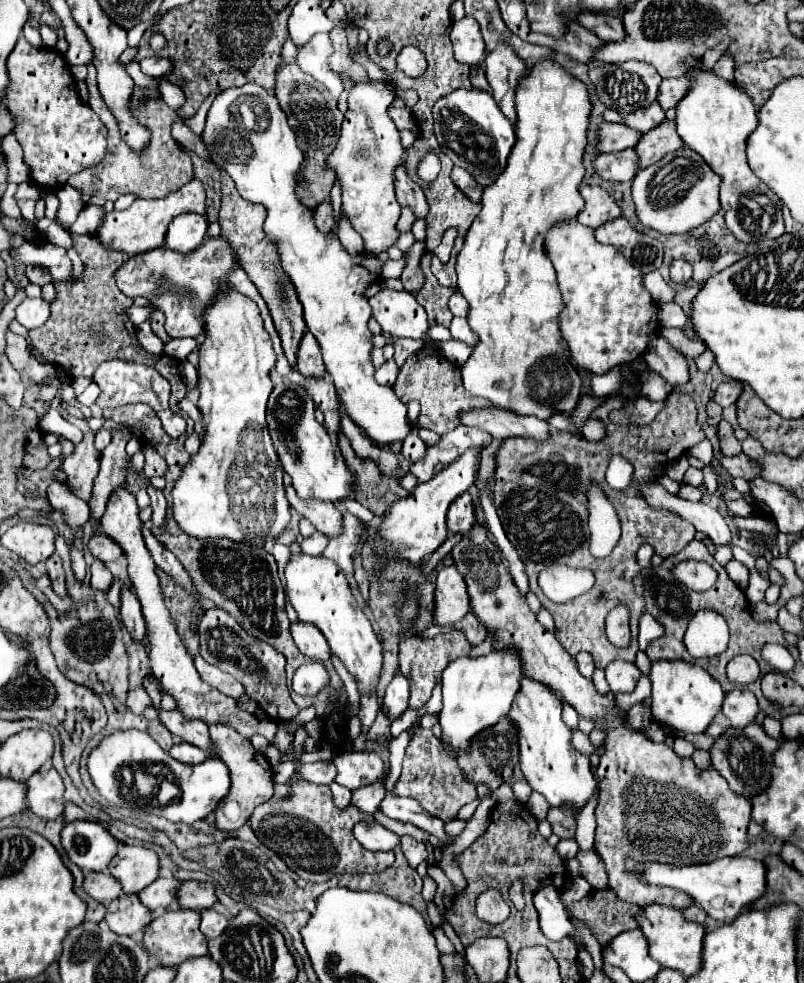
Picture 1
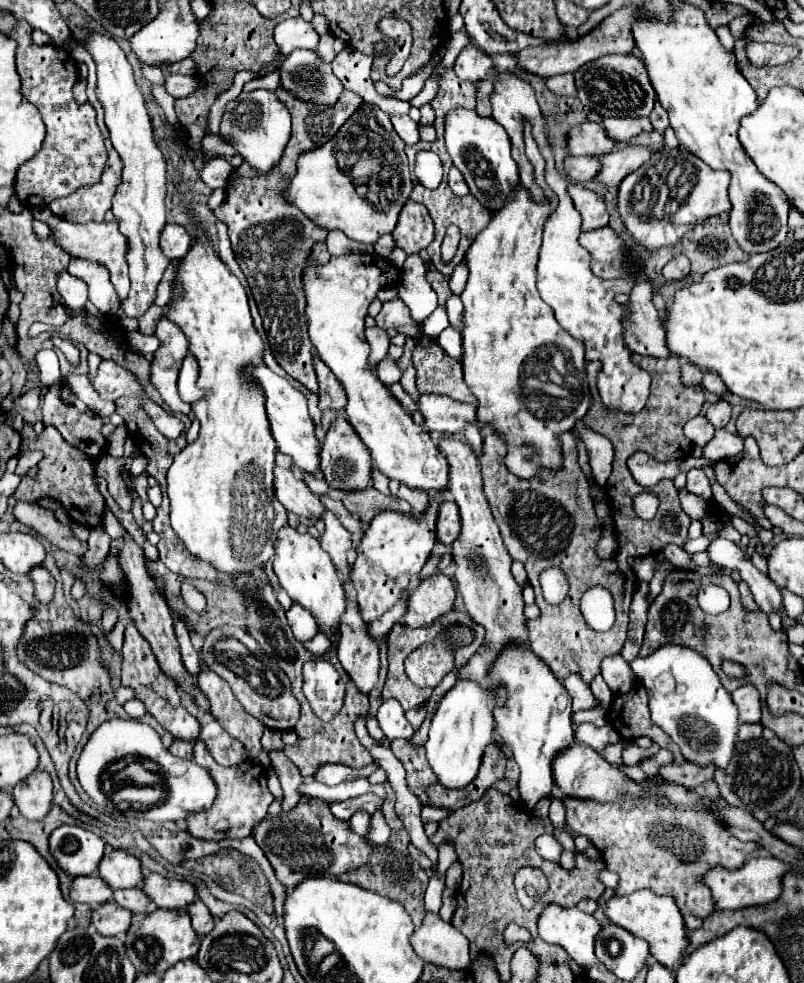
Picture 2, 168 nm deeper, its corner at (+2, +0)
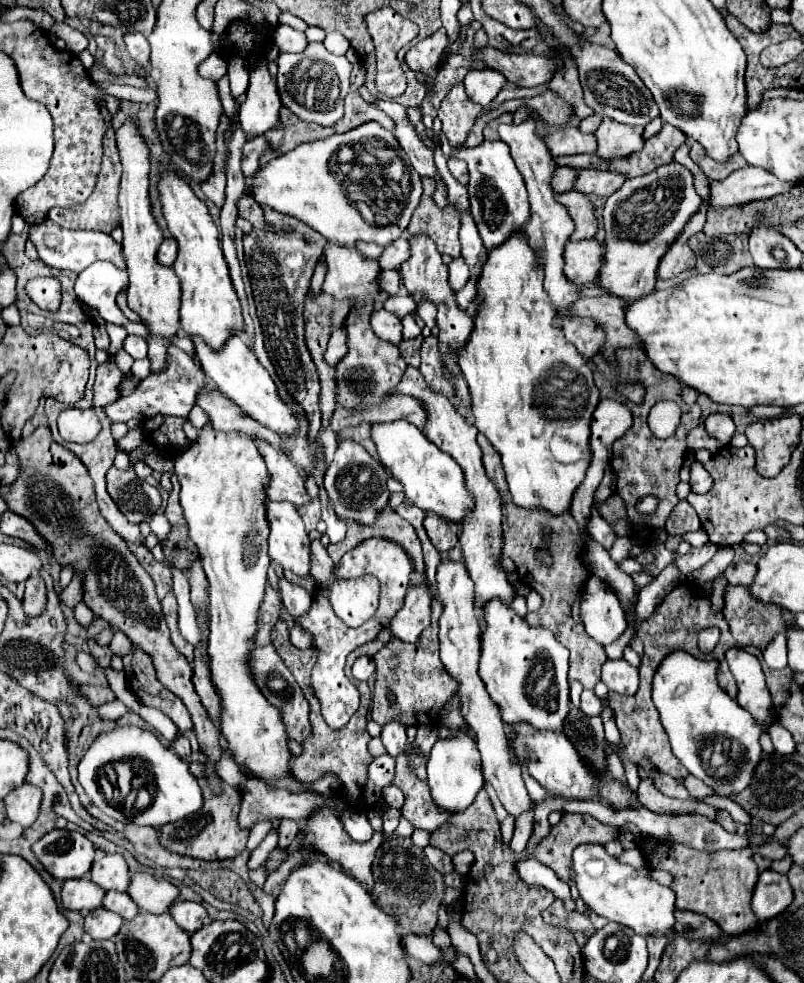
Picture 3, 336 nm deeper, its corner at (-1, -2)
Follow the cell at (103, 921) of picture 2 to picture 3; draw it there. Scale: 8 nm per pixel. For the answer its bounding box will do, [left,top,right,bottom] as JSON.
[83,907,123,939]

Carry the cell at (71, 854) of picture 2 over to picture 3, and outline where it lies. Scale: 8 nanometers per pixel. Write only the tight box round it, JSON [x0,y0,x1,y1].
[31,829,95,881]

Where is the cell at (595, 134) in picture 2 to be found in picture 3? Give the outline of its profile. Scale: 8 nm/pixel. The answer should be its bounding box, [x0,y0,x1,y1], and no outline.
[543,125,595,157]

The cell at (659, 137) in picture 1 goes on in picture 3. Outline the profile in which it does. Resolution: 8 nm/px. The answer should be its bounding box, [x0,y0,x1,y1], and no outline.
[573,169,623,197]

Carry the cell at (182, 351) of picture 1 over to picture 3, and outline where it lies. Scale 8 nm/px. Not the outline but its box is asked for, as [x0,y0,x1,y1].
[123,335,147,359]

